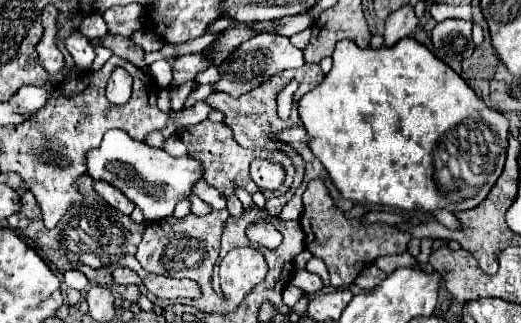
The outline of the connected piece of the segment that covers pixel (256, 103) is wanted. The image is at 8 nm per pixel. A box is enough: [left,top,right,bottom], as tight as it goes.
[206,69,318,217]

